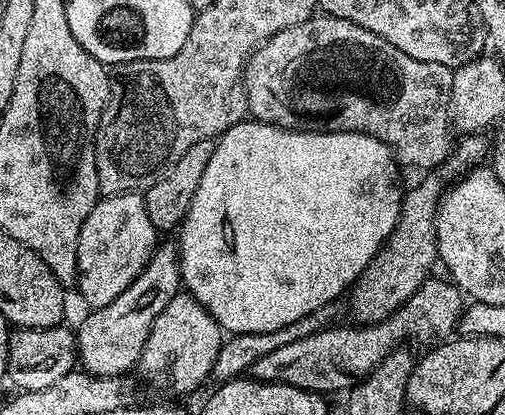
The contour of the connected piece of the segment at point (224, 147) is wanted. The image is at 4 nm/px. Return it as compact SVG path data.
M245 120L234 124L225 134L219 135L215 144L214 156L210 156L210 164L206 164L206 172L202 172L198 192L194 192L194 200L178 230L180 280L183 289L192 294L194 300L198 300L198 304L202 304L202 308L206 308L210 316L214 316L221 331L229 335L274 332L275 329L283 328L302 316L309 315L316 308L322 308L323 305L339 299L345 291L354 286L399 222L406 191L404 186L400 187L402 170L392 149L374 136L323 128L288 130L285 126L271 126L268 122Z

